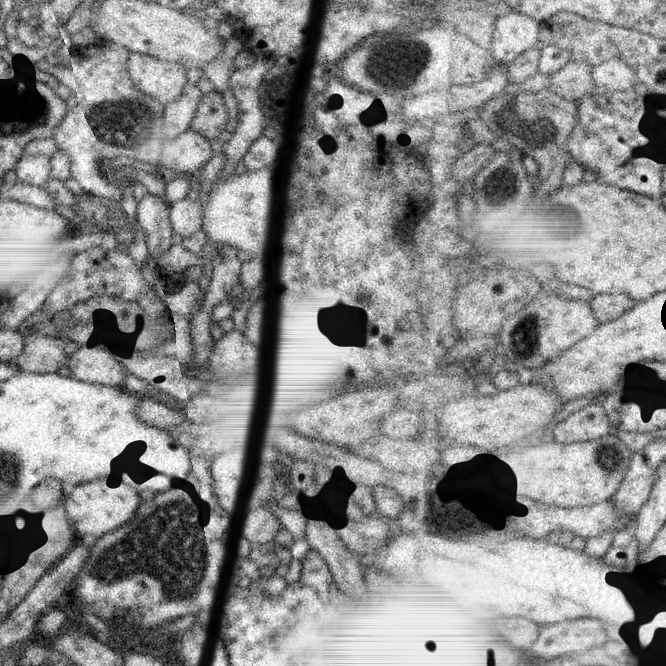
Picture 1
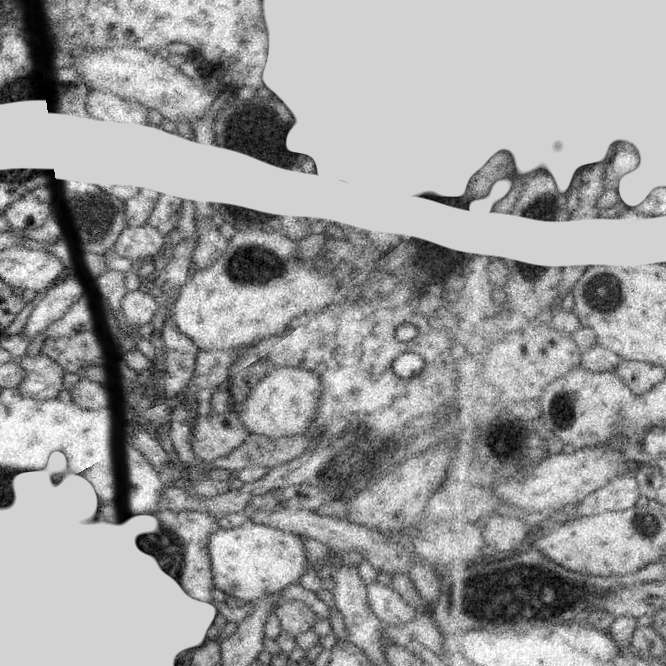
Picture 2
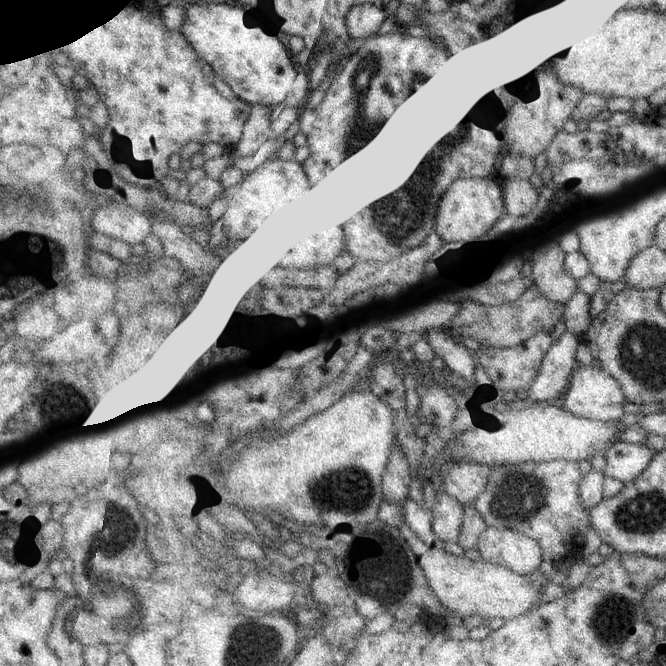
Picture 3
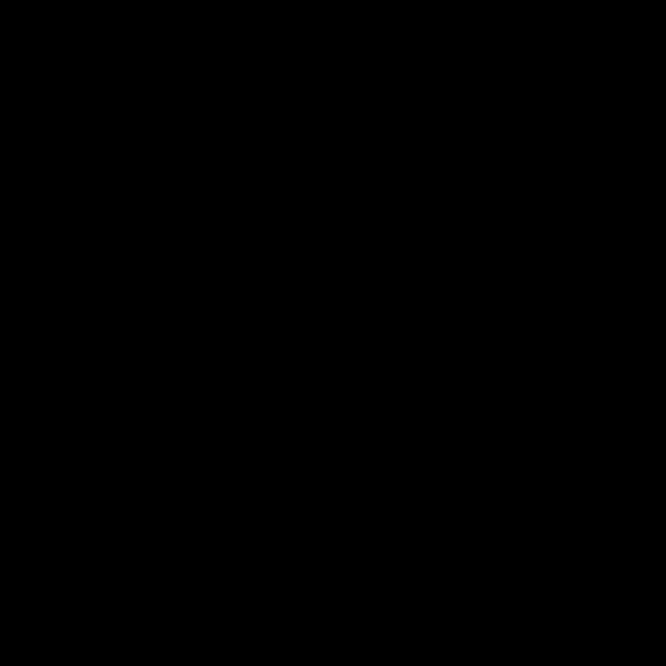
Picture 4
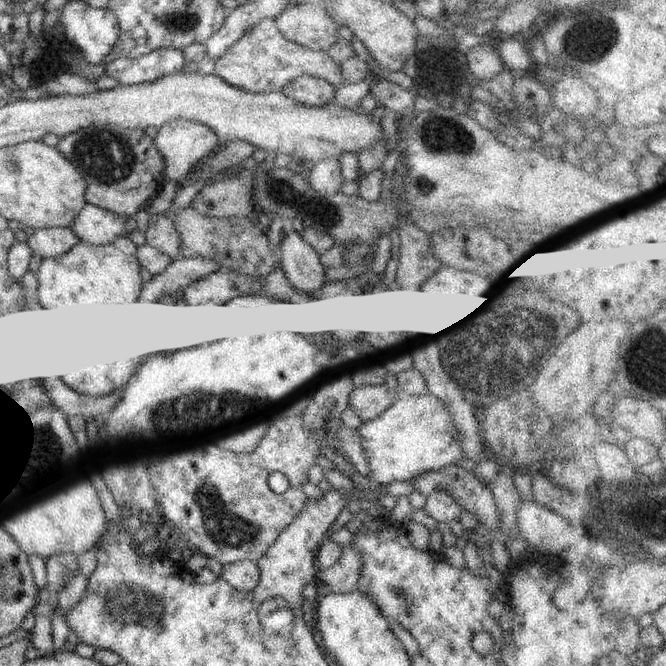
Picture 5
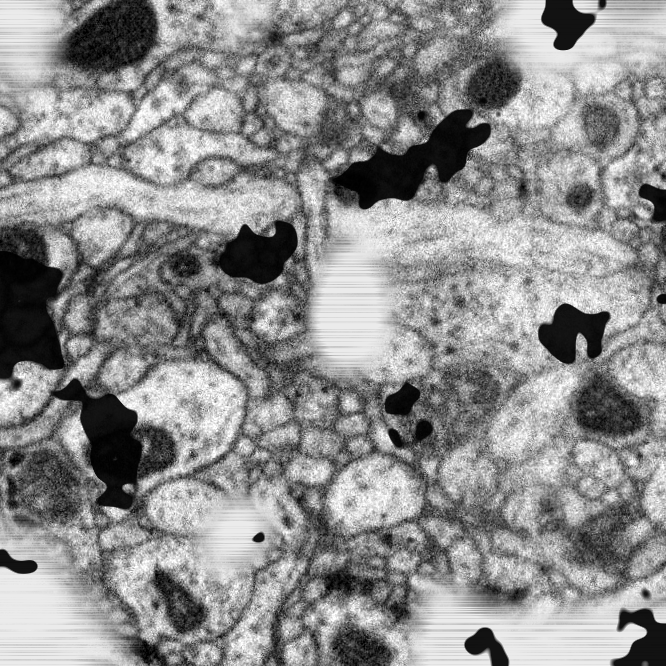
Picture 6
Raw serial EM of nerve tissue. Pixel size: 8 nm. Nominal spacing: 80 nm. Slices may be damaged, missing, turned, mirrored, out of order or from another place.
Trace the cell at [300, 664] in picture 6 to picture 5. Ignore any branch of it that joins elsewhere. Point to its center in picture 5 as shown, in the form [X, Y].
[341, 578]

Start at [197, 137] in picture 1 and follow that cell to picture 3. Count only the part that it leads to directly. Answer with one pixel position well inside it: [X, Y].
[466, 481]

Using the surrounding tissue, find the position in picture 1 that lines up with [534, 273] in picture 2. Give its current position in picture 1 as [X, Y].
[498, 206]

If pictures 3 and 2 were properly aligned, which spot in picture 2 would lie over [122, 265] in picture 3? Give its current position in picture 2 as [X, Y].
[410, 572]

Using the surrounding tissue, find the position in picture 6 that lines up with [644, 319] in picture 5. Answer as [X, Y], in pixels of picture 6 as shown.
[584, 367]

